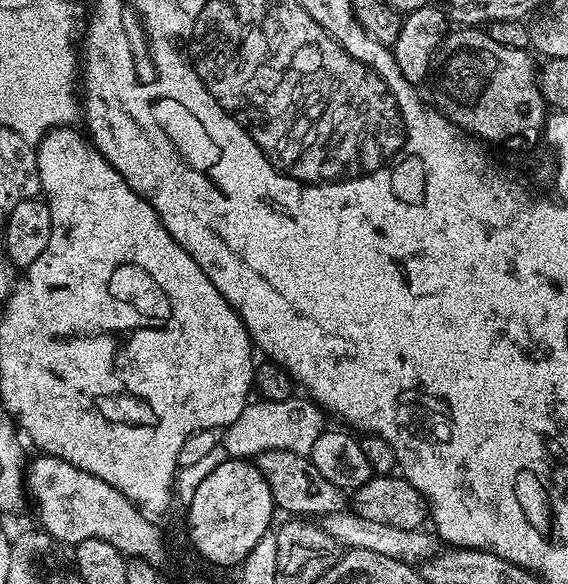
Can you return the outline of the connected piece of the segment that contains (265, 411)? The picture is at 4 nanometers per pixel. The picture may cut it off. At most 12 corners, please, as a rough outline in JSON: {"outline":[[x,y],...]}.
{"outline":[[304,397],[304,439],[288,439],[284,401],[249,402],[223,430],[229,458],[270,450],[309,456],[326,429],[323,410]]}

